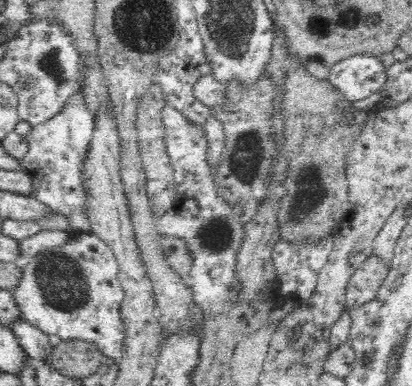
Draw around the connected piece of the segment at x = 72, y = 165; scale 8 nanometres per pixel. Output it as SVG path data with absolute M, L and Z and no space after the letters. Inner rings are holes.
M82 65L81 70L78 71L78 84L80 90L77 90L68 99L68 102L63 106L63 109L53 118L40 123L39 125L32 126L31 130L27 133L28 152L25 157L20 160L21 167L32 176L32 193L41 203L50 207L59 214L69 217L73 233L90 233L91 221L87 220L86 207L89 201L86 201L85 190L83 189L83 176L82 176L82 161L87 155L88 147L90 146L92 131L94 130L94 117L91 110L85 104L85 92L83 92L83 79L85 79L85 70L87 66Z

